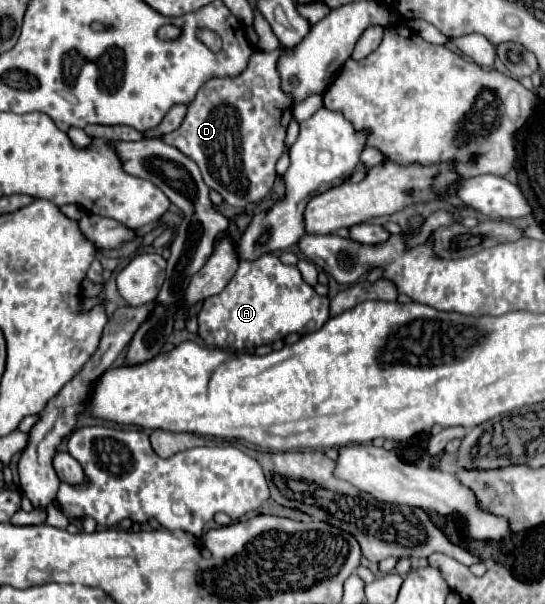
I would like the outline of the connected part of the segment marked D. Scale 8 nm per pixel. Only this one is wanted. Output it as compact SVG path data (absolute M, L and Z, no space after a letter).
M281 48L273 52L253 52L249 58L249 66L243 74L235 78L215 78L209 80L197 94L197 98L189 104L187 116L183 124L171 132L169 136L165 134L161 140L169 146L175 146L181 150L185 156L189 156L203 174L205 184L219 192L229 206L245 208L249 204L261 202L277 180L276 163L279 156L285 152L285 132L287 124L293 116L293 96L283 92L281 88L281 76L277 72L277 62L281 56Z

